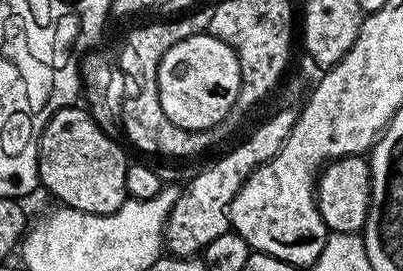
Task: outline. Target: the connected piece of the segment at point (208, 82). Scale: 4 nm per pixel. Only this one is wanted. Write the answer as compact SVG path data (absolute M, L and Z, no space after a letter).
M210 32L189 34L170 47L154 77L162 112L183 130L208 130L219 124L232 113L239 87L240 65L235 52Z

